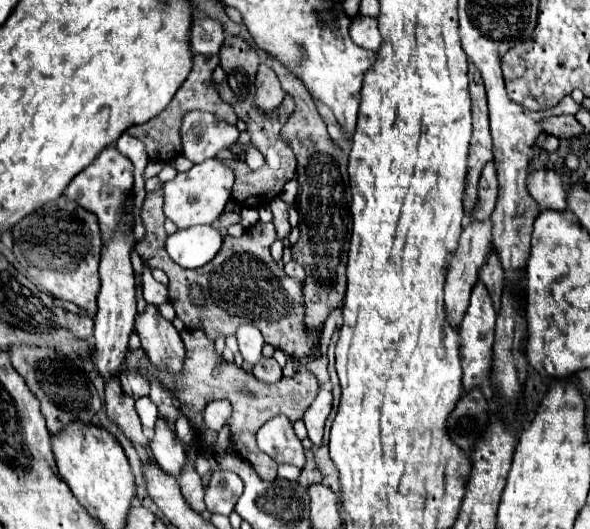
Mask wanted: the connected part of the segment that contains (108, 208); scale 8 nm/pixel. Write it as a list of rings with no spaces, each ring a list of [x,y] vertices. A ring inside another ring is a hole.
[[[109,145],[99,153],[99,157],[87,169],[77,173],[77,177],[67,185],[65,195],[71,201],[79,203],[83,209],[97,215],[99,227],[101,227],[101,239],[103,243],[107,243],[115,235],[119,217],[123,213],[125,197],[129,195],[131,189],[133,189],[133,163],[125,155],[121,155],[115,149],[115,145]]]

